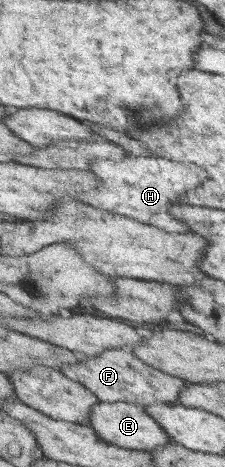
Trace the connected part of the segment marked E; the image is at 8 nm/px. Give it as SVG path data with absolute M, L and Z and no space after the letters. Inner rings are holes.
M100 401L93 407L91 413L91 425L99 434L100 437L108 443L116 444L121 448L129 450L150 451L159 445L172 442L169 435L156 423L152 416L149 416L145 409L136 404L124 402L106 403Z

